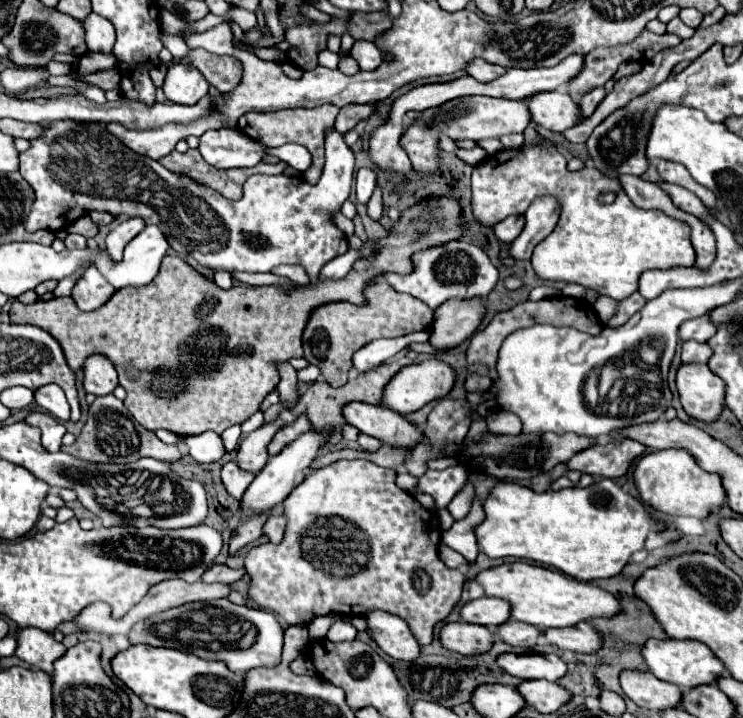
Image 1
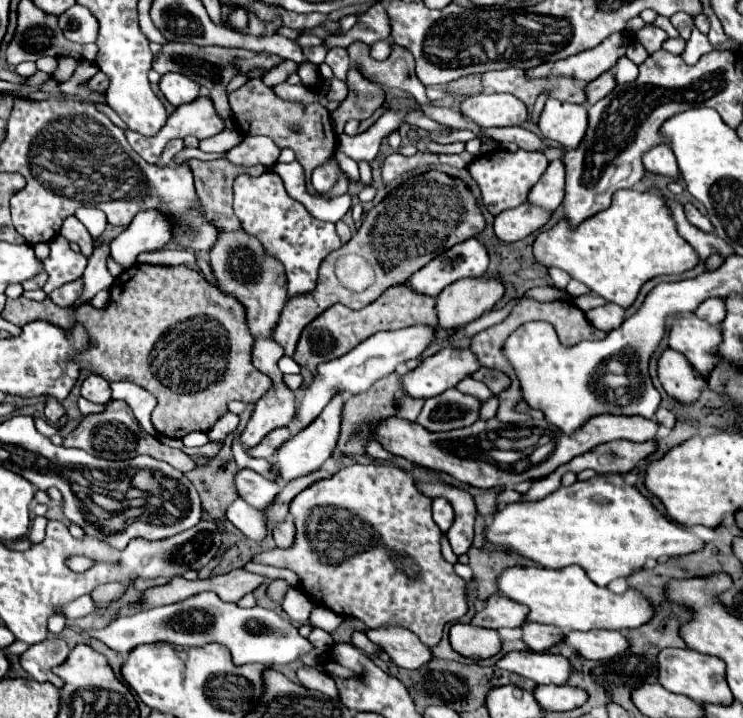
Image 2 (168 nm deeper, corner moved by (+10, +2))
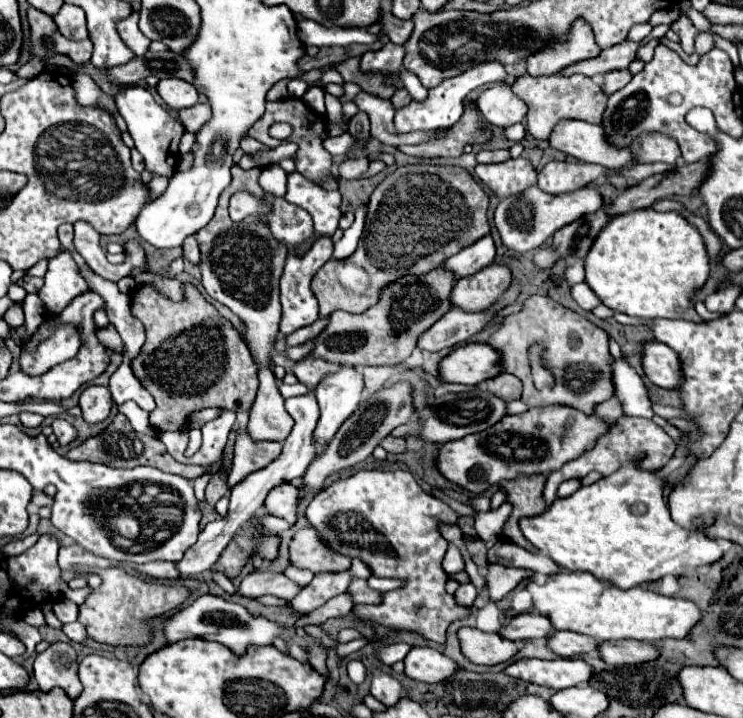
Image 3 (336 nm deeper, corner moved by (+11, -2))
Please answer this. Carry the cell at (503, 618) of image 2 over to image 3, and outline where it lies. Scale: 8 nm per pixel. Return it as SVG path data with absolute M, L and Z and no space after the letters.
M520 613L510 619L510 623L502 625L498 635L510 641L526 641L526 639L546 639L552 633L552 625L548 617L540 613Z

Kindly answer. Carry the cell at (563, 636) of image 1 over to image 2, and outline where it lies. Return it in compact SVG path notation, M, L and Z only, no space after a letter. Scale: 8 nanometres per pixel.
M585 631L569 633L565 643L575 647L585 659L611 659L629 649L629 641L621 633L613 631Z

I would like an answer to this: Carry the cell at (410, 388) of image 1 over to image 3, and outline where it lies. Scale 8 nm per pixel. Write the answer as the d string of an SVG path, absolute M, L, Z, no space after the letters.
M468 343L438 363L438 381L440 383L464 383L464 385L478 385L490 377L496 377L500 369L500 357L496 351L488 347L488 343Z

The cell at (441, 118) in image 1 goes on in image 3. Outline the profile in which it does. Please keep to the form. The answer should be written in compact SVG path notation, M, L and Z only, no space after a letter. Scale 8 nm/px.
M498 85L482 91L476 101L476 107L490 125L496 125L500 129L520 123L528 111L524 101L512 95L508 85Z

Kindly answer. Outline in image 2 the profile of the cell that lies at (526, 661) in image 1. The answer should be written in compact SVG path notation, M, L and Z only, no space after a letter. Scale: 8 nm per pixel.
M535 651L507 653L497 661L497 667L533 679L539 685L563 685L571 675L571 661L567 657Z

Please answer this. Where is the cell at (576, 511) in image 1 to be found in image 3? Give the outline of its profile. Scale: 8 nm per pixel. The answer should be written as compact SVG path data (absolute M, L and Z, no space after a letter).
M626 465L600 481L580 487L566 499L556 499L544 513L520 519L520 531L540 551L552 557L556 565L568 571L590 571L596 579L608 581L620 589L630 589L664 575L680 575L682 565L710 565L722 557L722 549L702 531L690 531L676 525L662 497L664 481L652 471L638 471L636 465Z

